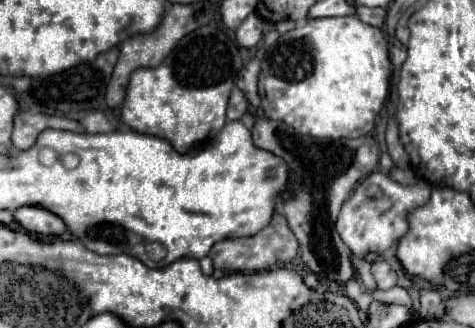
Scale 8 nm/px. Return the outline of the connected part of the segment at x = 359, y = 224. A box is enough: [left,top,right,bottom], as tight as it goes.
[336,172,430,258]

